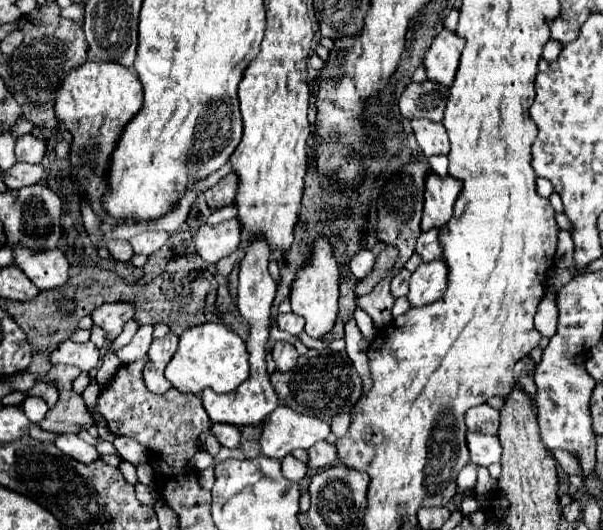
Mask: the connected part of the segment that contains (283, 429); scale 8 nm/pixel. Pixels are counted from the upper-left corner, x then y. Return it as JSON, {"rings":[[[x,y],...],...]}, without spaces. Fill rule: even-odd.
{"rings":[[[279,406],[261,428],[261,454],[281,460],[297,448],[311,448],[315,442],[325,440],[329,432],[327,422]]]}

